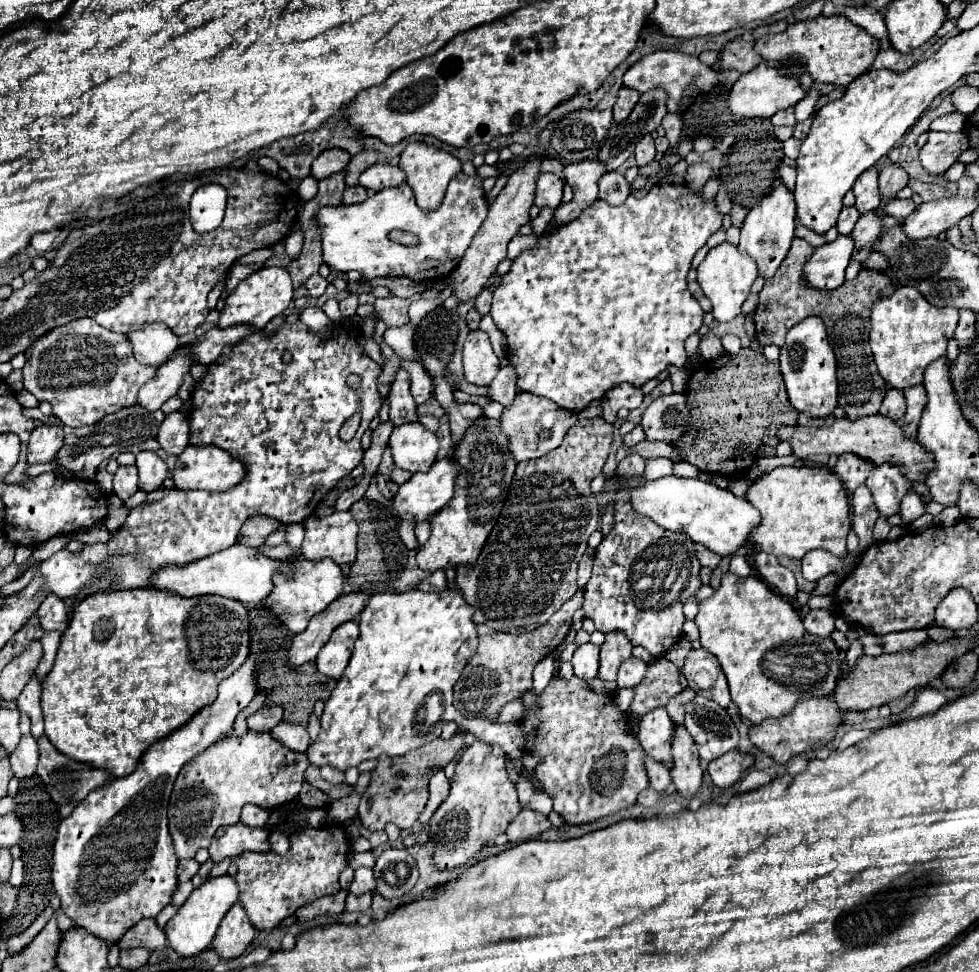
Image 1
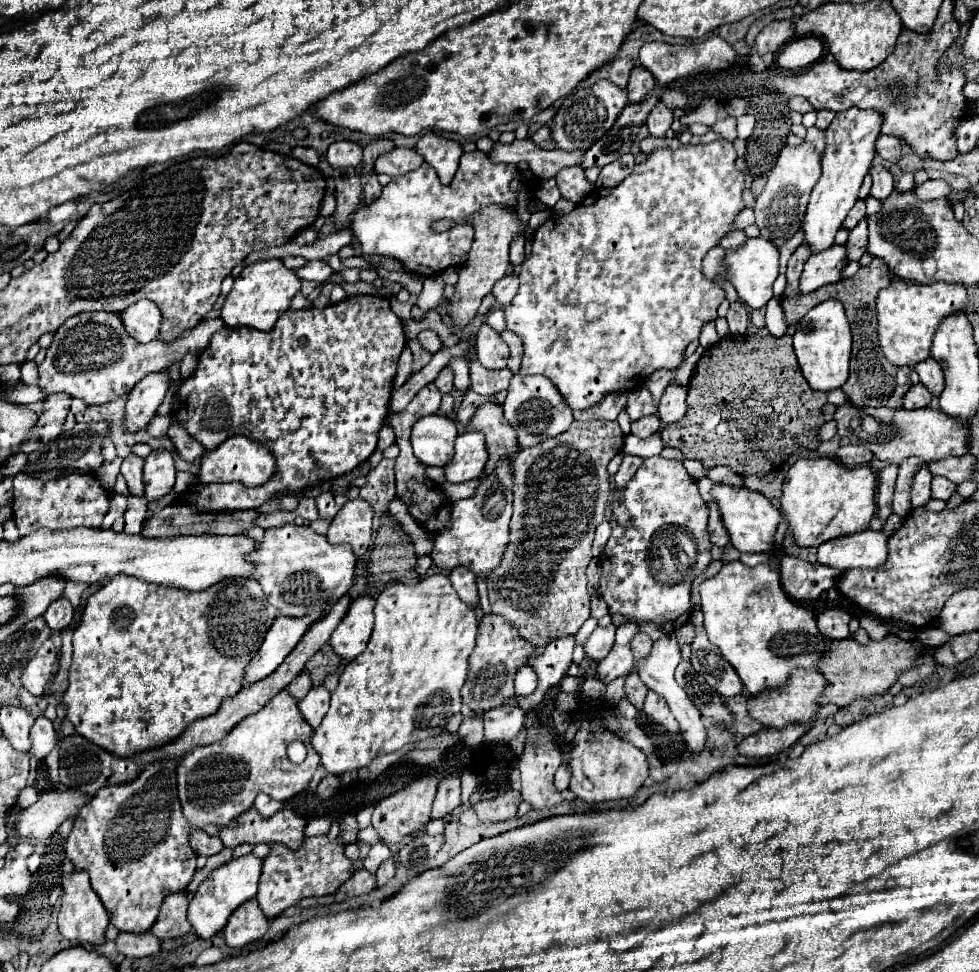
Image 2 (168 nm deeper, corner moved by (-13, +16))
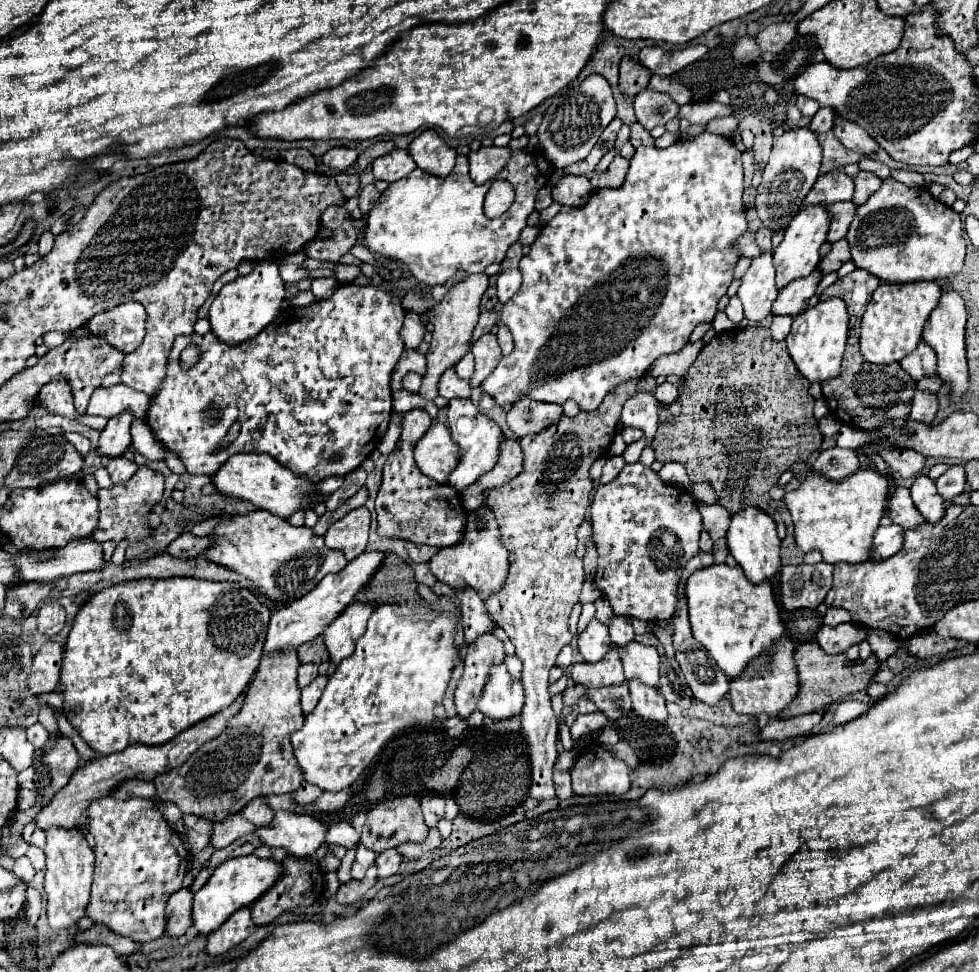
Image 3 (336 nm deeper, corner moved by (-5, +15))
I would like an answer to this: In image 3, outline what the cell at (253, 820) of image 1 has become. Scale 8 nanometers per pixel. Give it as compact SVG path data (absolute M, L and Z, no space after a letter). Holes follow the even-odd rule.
M254 799L250 801L242 811L240 811L248 821L252 821L256 827L266 827L270 825L274 811L264 803L264 799Z

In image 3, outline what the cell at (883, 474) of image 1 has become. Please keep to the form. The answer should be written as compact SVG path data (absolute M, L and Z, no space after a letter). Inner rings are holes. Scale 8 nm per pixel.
M918 477L910 487L910 493L916 509L928 523L938 523L942 519L942 513L946 513L946 505L936 491L936 483L930 477Z

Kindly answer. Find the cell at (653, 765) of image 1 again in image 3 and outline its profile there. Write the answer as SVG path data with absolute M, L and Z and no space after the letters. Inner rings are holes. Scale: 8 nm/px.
M600 711L590 713L590 715L578 715L576 721L574 721L574 725L570 727L570 735L572 735L574 741L578 741L580 737L584 737L584 735L588 735L588 733L592 733L592 731L604 729L606 721L608 721L608 719L606 719Z

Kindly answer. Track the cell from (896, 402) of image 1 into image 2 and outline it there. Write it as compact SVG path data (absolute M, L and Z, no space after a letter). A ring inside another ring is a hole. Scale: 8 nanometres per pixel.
M914 384L910 386L910 390L906 392L906 398L902 398L902 406L906 410L912 410L912 408L926 408L930 404L932 396L930 392L922 386L922 384Z

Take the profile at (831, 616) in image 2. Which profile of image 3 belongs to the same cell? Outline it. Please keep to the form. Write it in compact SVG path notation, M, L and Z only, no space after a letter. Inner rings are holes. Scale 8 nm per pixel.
M844 623L844 625L838 625L838 627L826 627L824 625L816 633L818 645L830 655L844 653L848 647L860 645L862 641L866 641L866 637L868 637L866 627L856 625L856 623Z

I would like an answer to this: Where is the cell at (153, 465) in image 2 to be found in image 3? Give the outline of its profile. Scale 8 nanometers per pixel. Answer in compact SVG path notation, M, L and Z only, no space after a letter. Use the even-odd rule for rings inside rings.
M140 467L134 477L122 485L114 483L108 489L98 489L98 527L94 529L94 533L90 537L94 537L94 541L104 543L104 541L114 541L116 545L126 539L130 545L138 543L138 541L146 541L152 535L152 529L148 527L148 515L152 513L154 505L162 499L164 493L164 479L160 473L150 471L148 467Z

